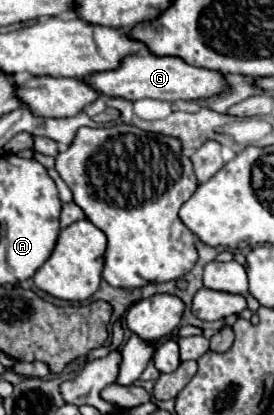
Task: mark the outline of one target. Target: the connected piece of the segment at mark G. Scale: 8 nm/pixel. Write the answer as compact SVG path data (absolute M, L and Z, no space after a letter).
M138 51L134 55L126 55L120 61L120 67L112 71L100 71L92 73L88 77L82 77L86 85L90 85L94 91L106 97L120 97L128 101L136 99L162 99L162 101L188 101L188 99L206 99L212 95L218 95L226 91L226 81L218 71L208 71L192 65L184 65L178 57L152 57L148 51Z

